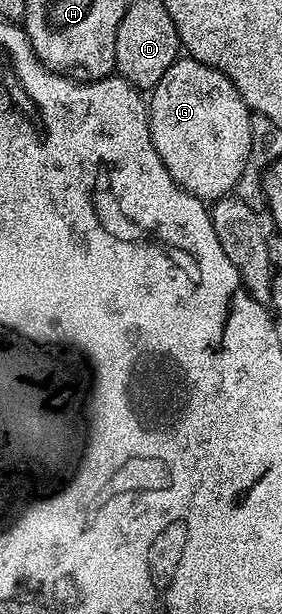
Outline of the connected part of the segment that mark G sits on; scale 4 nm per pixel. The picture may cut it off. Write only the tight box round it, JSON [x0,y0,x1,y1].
[148,57,252,199]

